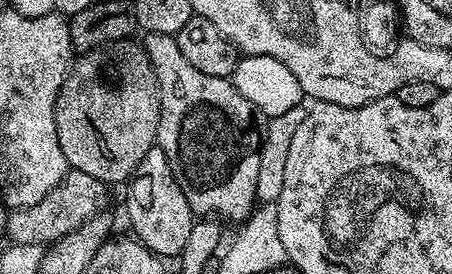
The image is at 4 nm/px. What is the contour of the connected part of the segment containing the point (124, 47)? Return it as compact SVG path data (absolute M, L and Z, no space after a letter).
M127 39L125 41L111 41L102 46L101 49L91 49L83 52L70 67L70 74L64 79L60 91L56 95L56 139L60 139L60 151L64 151L64 159L69 168L76 171L84 171L87 175L92 175L92 179L105 181L107 186L114 187L121 183L129 182L134 176L136 167L148 151L155 148L158 139L158 128L160 127L160 83L156 79L156 71L152 71L152 63L144 51L144 47L137 40Z

